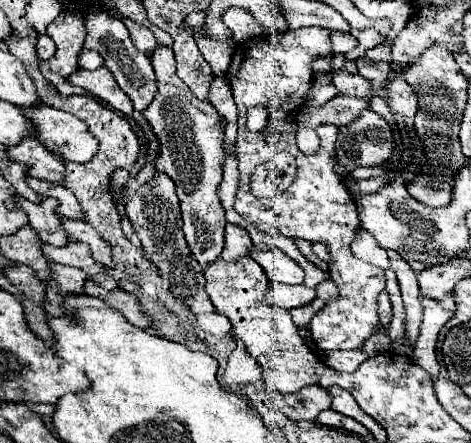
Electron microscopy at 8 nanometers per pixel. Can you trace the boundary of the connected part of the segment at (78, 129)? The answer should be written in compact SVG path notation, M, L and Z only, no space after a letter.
M37 104L37 108L19 108L25 112L33 128L37 128L37 140L49 150L61 154L65 160L89 162L97 152L99 142L89 134L85 124L77 120L73 114L47 108L45 104Z

